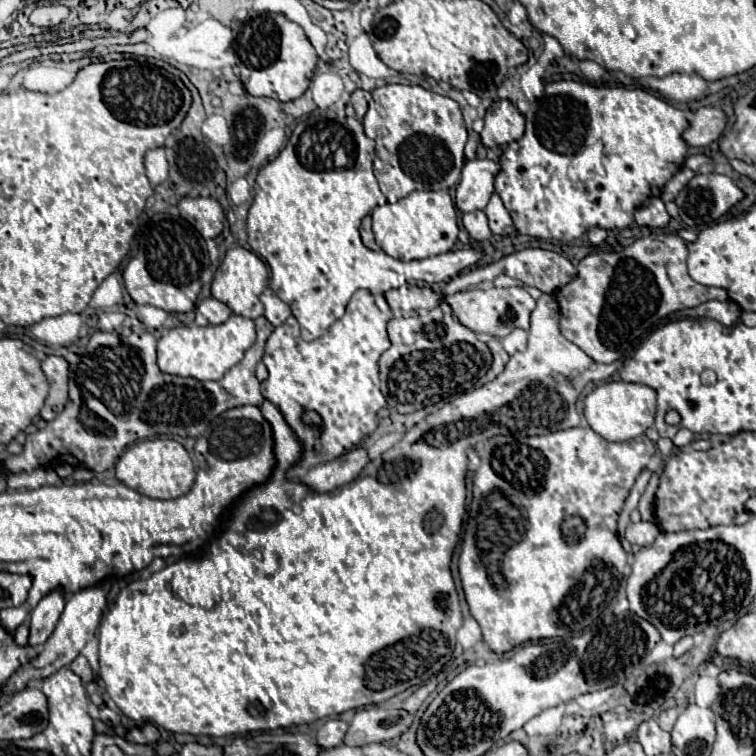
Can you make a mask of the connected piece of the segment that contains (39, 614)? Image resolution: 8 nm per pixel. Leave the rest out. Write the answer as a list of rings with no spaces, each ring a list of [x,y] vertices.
[[[63,587],[53,589],[51,593],[47,593],[39,601],[39,605],[33,609],[31,619],[29,619],[29,625],[31,625],[29,645],[33,645],[33,647],[43,645],[51,637],[63,609],[65,609],[65,591],[63,591]]]

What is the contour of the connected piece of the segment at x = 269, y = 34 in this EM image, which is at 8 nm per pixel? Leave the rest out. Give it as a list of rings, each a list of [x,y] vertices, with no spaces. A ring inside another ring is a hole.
[[[249,13],[243,21],[233,21],[233,51],[239,55],[239,69],[241,69],[241,83],[251,95],[273,97],[279,101],[293,101],[305,93],[309,81],[313,77],[313,69],[317,65],[317,53],[309,43],[303,29],[289,21],[281,13]]]

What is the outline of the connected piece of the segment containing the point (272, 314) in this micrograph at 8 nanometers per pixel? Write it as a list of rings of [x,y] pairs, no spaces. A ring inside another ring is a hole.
[[[265,289],[261,293],[261,303],[265,305],[265,317],[269,319],[271,325],[281,325],[289,315],[291,315],[291,309],[287,303],[283,303],[273,291]]]

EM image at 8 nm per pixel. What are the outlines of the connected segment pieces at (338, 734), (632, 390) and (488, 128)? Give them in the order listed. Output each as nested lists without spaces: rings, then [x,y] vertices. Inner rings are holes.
[[[329,719],[325,721],[317,731],[317,741],[323,749],[331,749],[343,743],[343,737],[347,733],[347,723],[341,719]]]
[[[607,381],[593,389],[585,397],[583,415],[591,429],[607,441],[627,441],[653,425],[655,419],[655,391],[647,385],[635,385],[625,381]]]
[[[497,99],[491,103],[485,115],[485,127],[481,141],[485,147],[499,147],[511,141],[519,141],[525,131],[525,117],[509,99]]]

